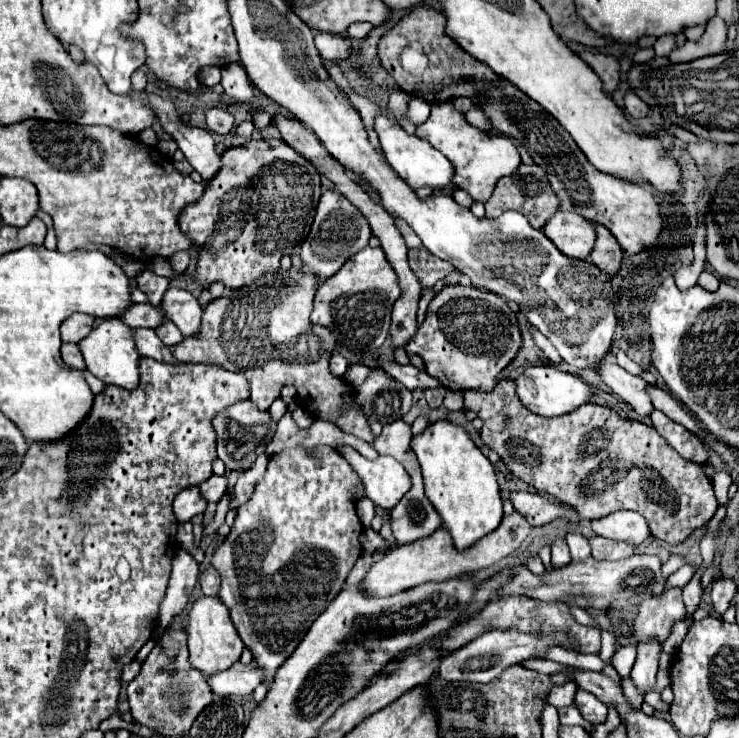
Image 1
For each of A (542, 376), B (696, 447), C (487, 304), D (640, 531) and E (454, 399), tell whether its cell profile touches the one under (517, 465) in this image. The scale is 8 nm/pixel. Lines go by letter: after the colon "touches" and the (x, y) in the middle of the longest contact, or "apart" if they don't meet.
A: touches (539, 414)
B: touches (675, 449)
C: touches (484, 391)
D: touches (628, 510)
E: touches (464, 399)

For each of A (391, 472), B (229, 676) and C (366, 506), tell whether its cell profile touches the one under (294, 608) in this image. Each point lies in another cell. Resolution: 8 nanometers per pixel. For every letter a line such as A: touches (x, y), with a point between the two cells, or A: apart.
A: touches (353, 469)
B: touches (261, 669)
C: touches (357, 512)

